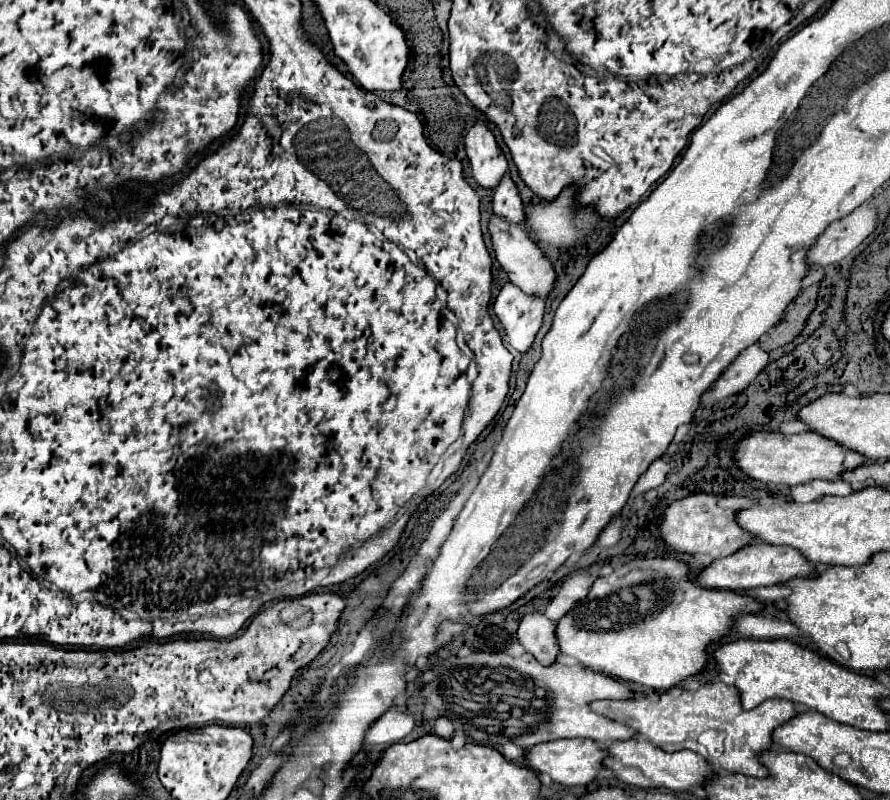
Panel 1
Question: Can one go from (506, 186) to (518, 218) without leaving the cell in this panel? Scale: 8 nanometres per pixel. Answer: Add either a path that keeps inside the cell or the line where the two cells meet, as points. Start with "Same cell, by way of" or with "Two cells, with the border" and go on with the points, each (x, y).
Same cell, by way of (506, 194), (511, 199)

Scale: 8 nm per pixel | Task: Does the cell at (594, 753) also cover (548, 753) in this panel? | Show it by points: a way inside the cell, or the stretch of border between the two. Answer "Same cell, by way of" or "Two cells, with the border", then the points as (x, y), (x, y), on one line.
Same cell, by way of (587, 748), (565, 761)

